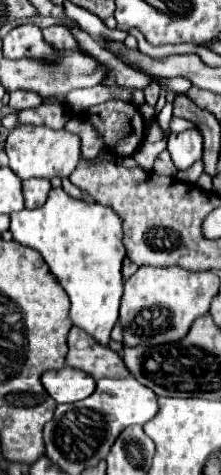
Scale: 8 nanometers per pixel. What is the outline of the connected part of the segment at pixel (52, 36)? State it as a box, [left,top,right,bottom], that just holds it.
[43,25,79,49]

